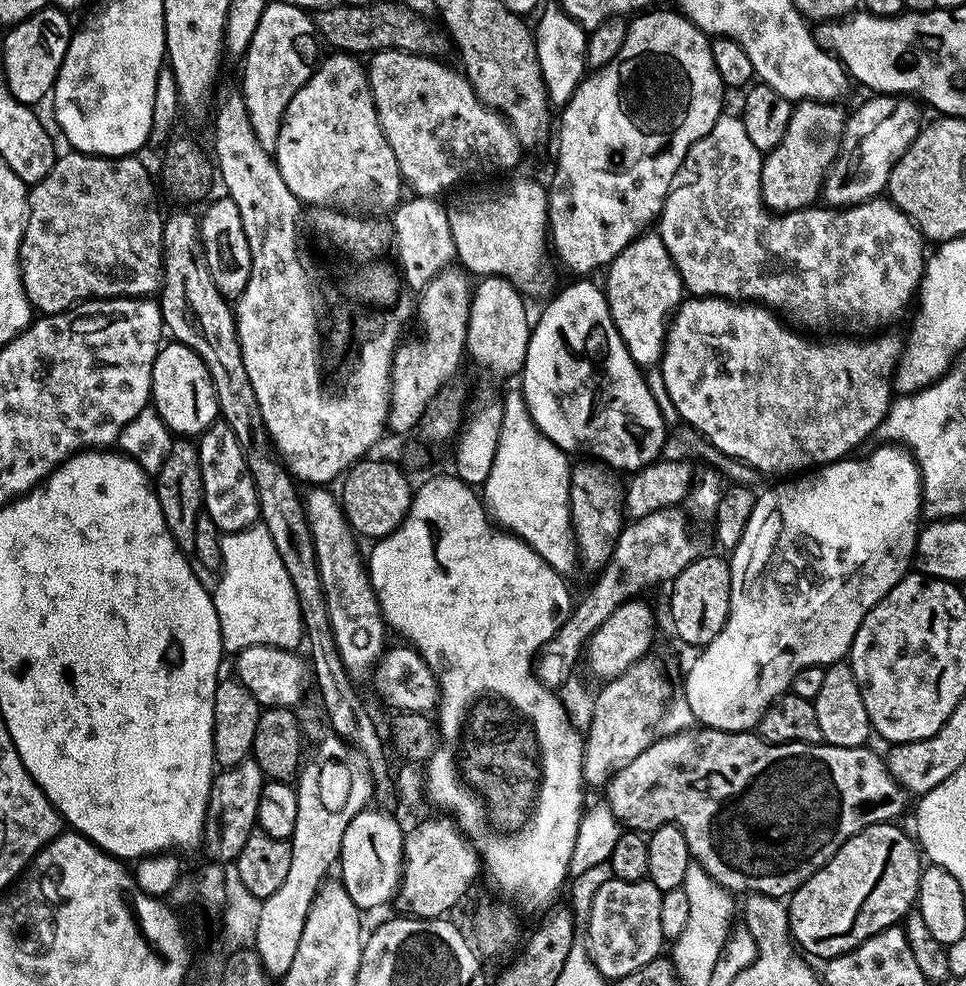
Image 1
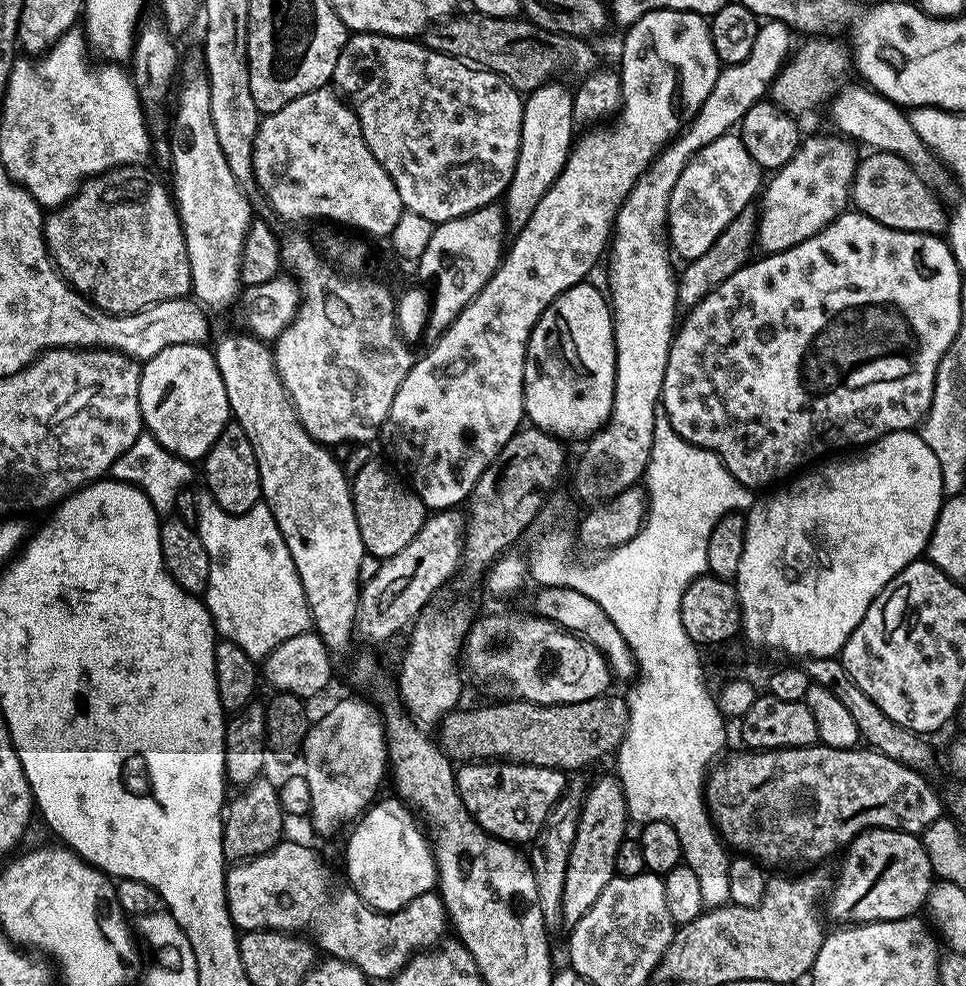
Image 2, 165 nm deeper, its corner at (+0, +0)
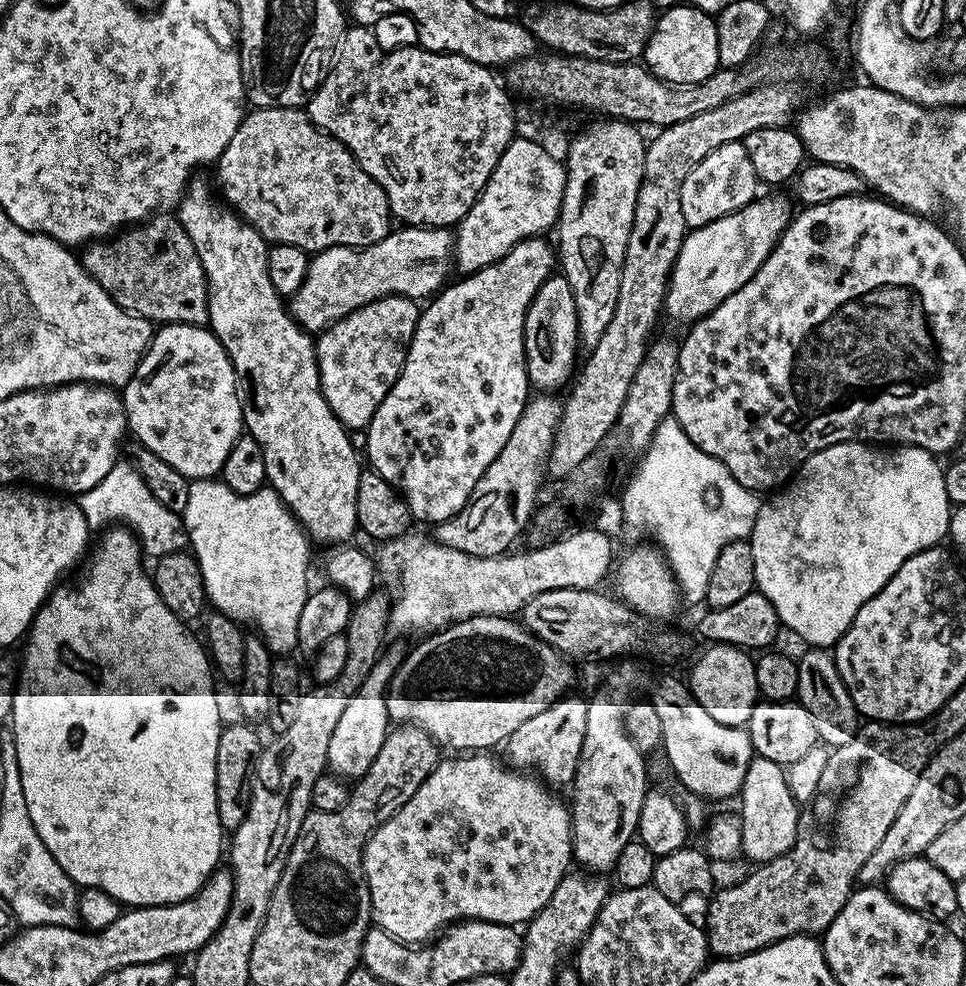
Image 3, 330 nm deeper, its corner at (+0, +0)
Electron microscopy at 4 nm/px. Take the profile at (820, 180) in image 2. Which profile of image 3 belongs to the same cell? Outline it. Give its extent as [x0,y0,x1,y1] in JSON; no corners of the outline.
[664,196,794,326]

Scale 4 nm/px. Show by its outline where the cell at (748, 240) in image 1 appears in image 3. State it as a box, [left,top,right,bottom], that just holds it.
[682,143,758,229]

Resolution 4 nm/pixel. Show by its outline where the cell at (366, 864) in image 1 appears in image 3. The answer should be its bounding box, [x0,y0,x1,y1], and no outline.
[364,754,573,946]

